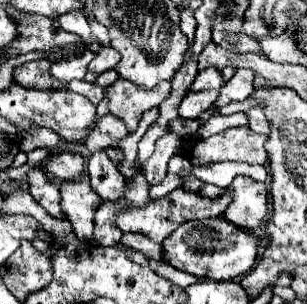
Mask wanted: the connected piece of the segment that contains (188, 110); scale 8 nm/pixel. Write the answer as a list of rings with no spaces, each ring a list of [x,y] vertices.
[[[204,90],[204,92],[194,92],[194,94],[184,96],[180,104],[180,118],[184,120],[198,118],[206,108],[210,108],[216,102],[218,96],[220,96],[218,90]]]

